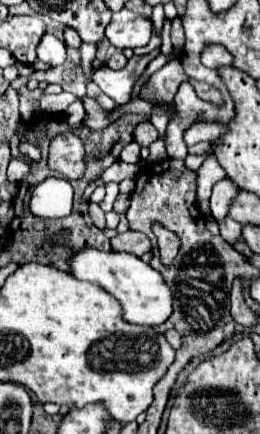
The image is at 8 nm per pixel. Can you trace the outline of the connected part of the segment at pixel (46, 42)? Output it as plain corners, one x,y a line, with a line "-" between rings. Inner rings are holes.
44,34
36,46
36,54
38,54
38,60
42,60
50,66
60,66
66,60
66,46
56,36

